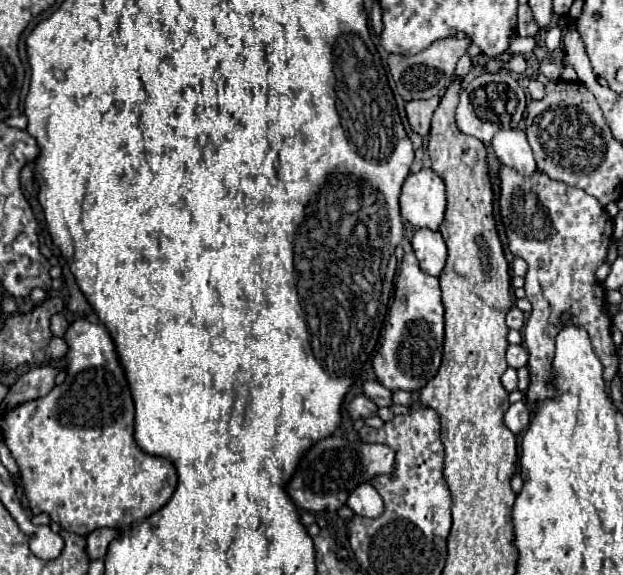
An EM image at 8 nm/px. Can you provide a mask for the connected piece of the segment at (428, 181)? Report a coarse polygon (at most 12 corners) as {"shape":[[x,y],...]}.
{"shape":[[431,169],[411,173],[401,189],[401,215],[437,231],[445,183]]}

